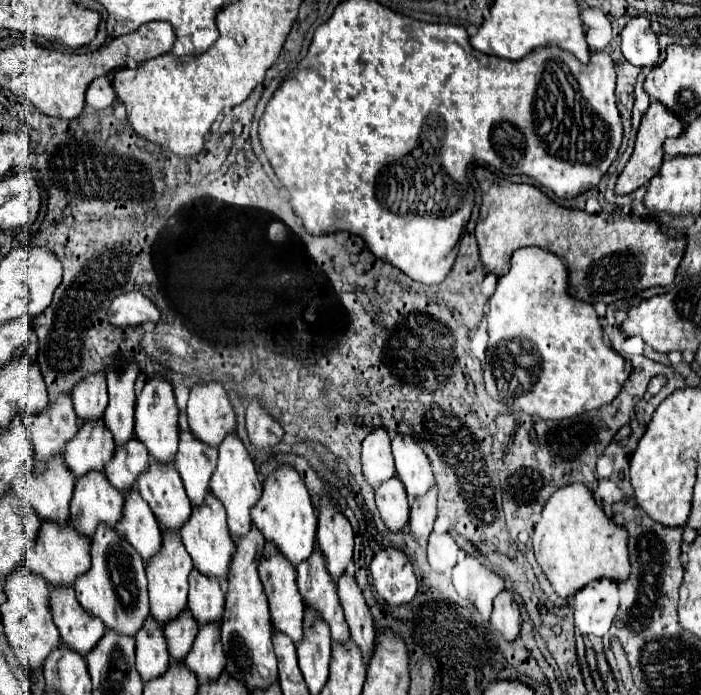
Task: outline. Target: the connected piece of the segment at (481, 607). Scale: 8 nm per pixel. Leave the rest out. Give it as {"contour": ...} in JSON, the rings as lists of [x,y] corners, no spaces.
{"contour":[[[465,554],[453,568],[453,584],[457,592],[471,598],[479,614],[487,622],[493,608],[493,598],[503,590],[505,582],[499,574],[483,566],[475,556]]]}

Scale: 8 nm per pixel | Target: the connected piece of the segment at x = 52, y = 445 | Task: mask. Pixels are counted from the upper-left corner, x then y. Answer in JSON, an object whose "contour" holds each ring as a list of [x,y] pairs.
{"contour":[[[71,394],[69,396],[59,396],[55,402],[49,402],[49,408],[43,408],[41,412],[25,416],[25,424],[27,424],[29,432],[31,432],[33,450],[35,450],[35,458],[37,460],[47,460],[55,452],[63,454],[65,444],[77,434],[77,414],[73,412]]]}

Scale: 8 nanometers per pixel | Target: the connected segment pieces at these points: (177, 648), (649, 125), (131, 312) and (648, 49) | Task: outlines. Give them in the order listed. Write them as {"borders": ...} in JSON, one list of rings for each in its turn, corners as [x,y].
{"borders":[[[[185,610],[185,616],[181,616],[181,620],[173,620],[173,624],[165,624],[165,636],[169,642],[169,654],[173,660],[177,662],[185,660],[185,656],[193,646],[197,630],[199,630],[197,620],[193,620],[193,616],[189,616],[187,610]]],[[[651,102],[651,106],[647,108],[643,120],[641,120],[641,126],[639,126],[639,132],[637,132],[637,142],[635,142],[635,150],[631,154],[631,160],[627,162],[627,166],[623,168],[623,172],[619,174],[619,180],[617,180],[617,186],[615,186],[615,192],[617,194],[631,194],[633,190],[641,188],[643,184],[647,184],[659,170],[661,162],[663,162],[663,142],[665,138],[669,136],[679,136],[683,132],[683,124],[681,120],[677,120],[677,116],[673,116],[673,112],[669,112],[663,104],[657,104]]],[[[127,292],[117,296],[109,306],[109,322],[115,326],[139,326],[159,322],[159,308],[141,292]]],[[[637,16],[627,22],[621,32],[621,52],[633,66],[653,66],[659,58],[657,34],[651,30],[647,16]]]]}

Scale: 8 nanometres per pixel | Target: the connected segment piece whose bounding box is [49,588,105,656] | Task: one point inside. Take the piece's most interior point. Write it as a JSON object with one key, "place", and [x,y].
{"place":[78,630]}

